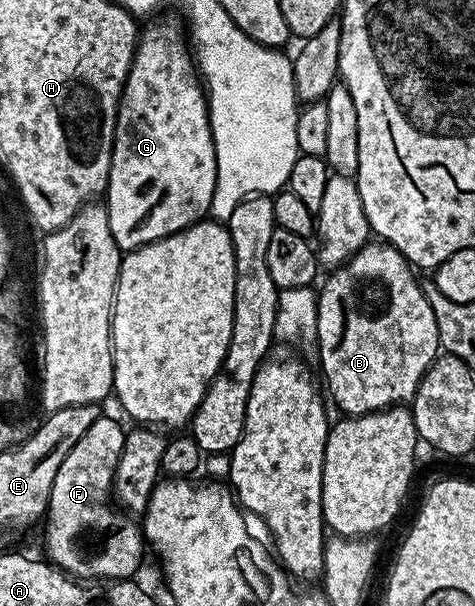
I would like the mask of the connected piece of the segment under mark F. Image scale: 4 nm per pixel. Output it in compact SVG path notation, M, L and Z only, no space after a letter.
M102 415L90 423L90 431L70 447L70 455L62 459L54 487L48 500L47 560L69 577L84 583L107 583L135 578L140 560L146 553L146 538L127 512L107 505L116 484L116 468L124 446L125 426Z

